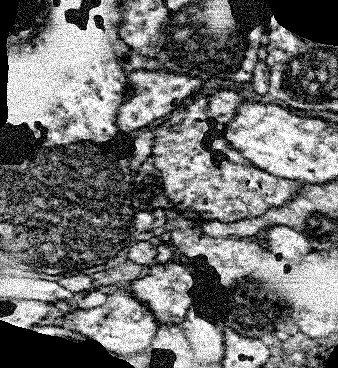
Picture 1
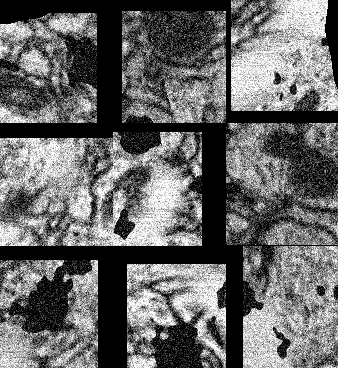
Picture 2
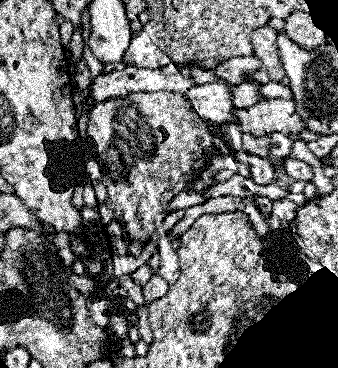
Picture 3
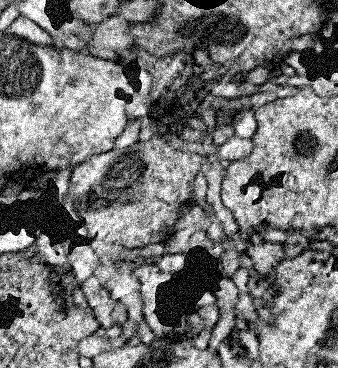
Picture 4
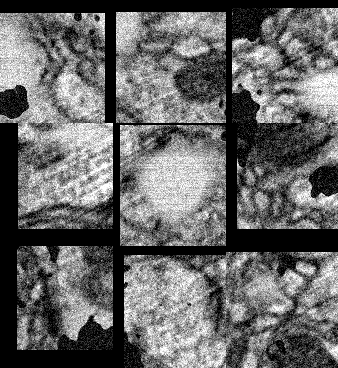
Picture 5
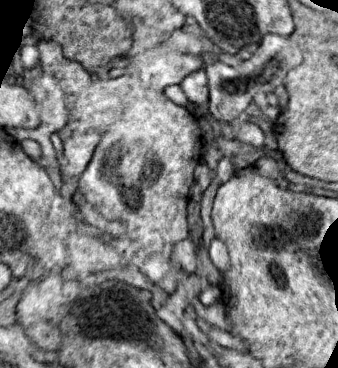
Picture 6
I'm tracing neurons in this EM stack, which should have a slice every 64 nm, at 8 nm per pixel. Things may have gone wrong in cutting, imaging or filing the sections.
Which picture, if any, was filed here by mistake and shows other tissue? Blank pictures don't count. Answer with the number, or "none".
1

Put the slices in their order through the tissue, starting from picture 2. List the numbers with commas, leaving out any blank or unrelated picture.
2, 6, 5, 3, 4

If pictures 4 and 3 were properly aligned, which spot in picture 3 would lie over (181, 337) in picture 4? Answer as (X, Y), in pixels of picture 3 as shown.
(321, 120)

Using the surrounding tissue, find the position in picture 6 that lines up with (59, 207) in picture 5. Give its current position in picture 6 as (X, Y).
(284, 188)

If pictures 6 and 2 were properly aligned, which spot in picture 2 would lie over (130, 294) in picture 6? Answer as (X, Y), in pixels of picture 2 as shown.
(184, 54)

